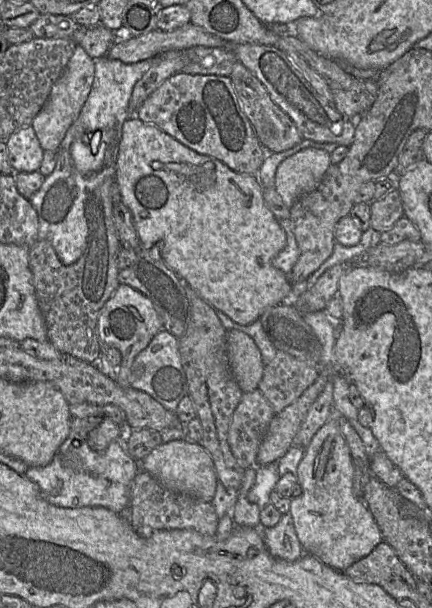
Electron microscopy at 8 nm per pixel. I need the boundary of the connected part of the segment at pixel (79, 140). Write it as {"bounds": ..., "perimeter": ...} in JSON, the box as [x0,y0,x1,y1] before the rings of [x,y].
{"bounds":[29,56,152,265],"perimeter":[[[108,56],[95,59],[95,72],[91,91],[79,117],[67,131],[61,142],[61,148],[56,152],[57,161],[55,168],[51,174],[45,177],[40,189],[29,198],[38,215],[39,240],[48,240],[54,247],[59,260],[64,265],[75,263],[86,248],[88,222],[85,213],[85,203],[88,195],[108,177],[114,177],[115,182],[116,162],[122,137],[122,127],[125,120],[129,118],[128,106],[133,88],[151,66],[152,60],[142,60],[126,64]]]}

